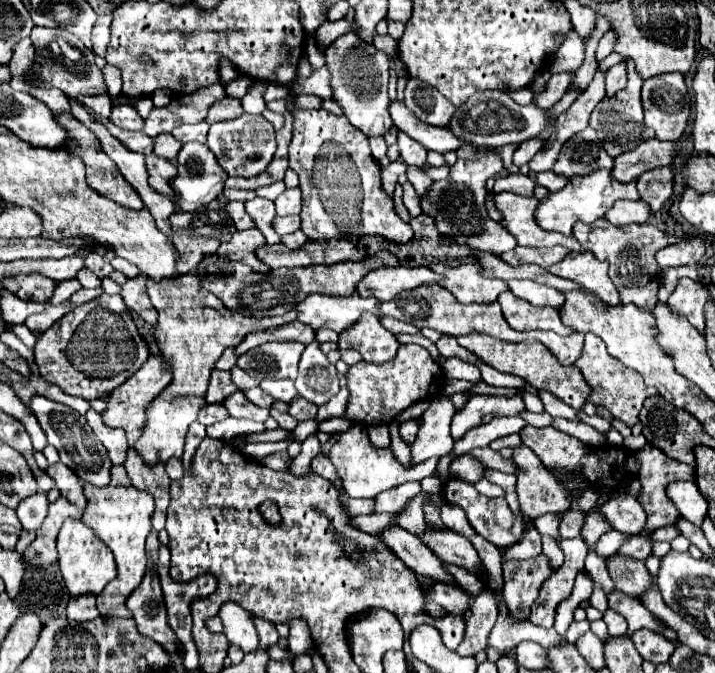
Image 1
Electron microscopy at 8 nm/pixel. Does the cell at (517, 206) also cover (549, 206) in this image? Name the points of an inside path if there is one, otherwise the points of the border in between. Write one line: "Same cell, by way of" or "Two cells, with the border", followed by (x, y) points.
Two cells, with the border (539, 201), (537, 202), (536, 210), (533, 210), (533, 218), (536, 220), (536, 223), (544, 231), (573, 236)

